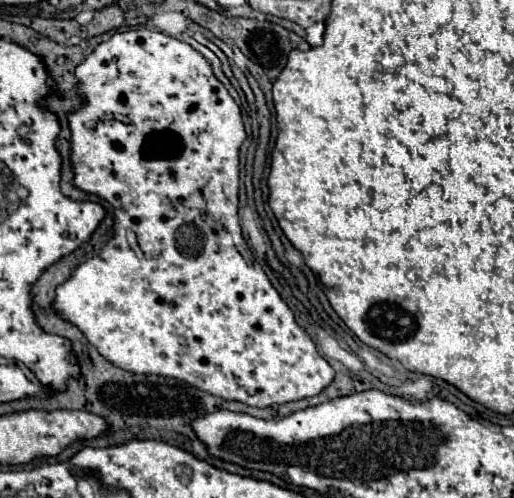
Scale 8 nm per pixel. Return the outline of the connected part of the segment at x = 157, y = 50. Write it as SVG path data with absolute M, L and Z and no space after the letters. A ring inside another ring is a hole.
M140 28L140 30L116 32L110 40L96 46L94 52L88 54L86 60L76 66L74 74L78 78L76 90L80 92L84 100L78 112L68 114L68 124L72 130L70 160L72 160L72 172L74 172L74 186L86 194L96 194L102 200L112 204L114 236L104 244L98 256L92 256L84 260L82 264L78 264L72 276L66 282L56 286L52 308L58 312L58 316L64 322L70 322L72 326L80 328L80 332L88 338L88 342L110 364L116 364L118 368L124 368L126 372L132 372L132 374L158 374L164 378L174 378L190 386L196 386L198 390L208 392L212 396L220 396L224 400L236 400L236 402L256 406L256 408L270 408L276 404L286 404L292 400L302 400L302 398L320 394L334 380L334 370L320 356L314 340L294 320L292 310L280 298L276 288L270 284L262 266L256 264L254 254L250 252L248 244L242 238L242 230L238 224L238 188L240 188L238 150L246 138L246 132L244 132L242 114L240 114L238 104L228 94L224 84L214 76L210 62L186 42L180 42L162 32ZM118 114L128 116L128 122L118 120L116 118ZM126 230L132 230L136 234L138 246L142 250L142 258L138 258L136 252L130 248L126 240Z

